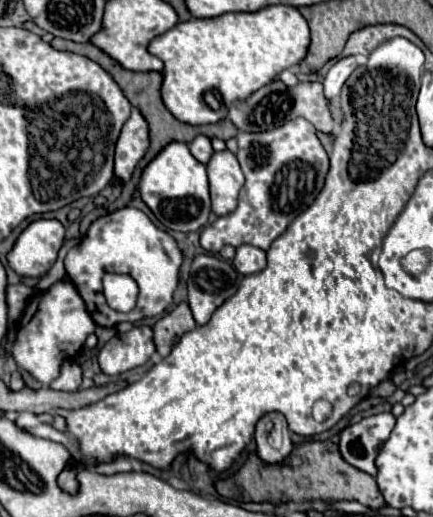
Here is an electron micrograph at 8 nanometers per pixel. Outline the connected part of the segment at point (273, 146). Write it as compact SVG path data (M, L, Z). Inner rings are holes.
M305 118L289 120L287 124L267 132L239 132L237 160L245 174L245 184L239 192L239 206L225 218L201 230L201 246L209 252L219 252L225 244L251 244L267 250L279 238L297 214L313 204L325 184L329 170L329 156L323 150L315 128Z

